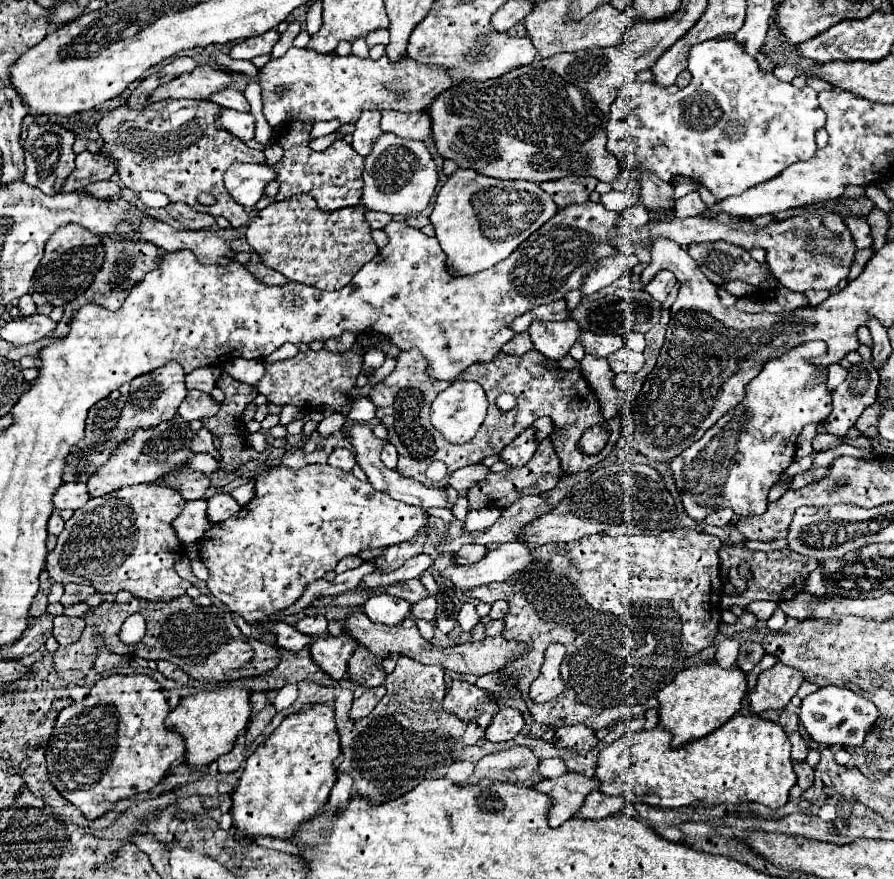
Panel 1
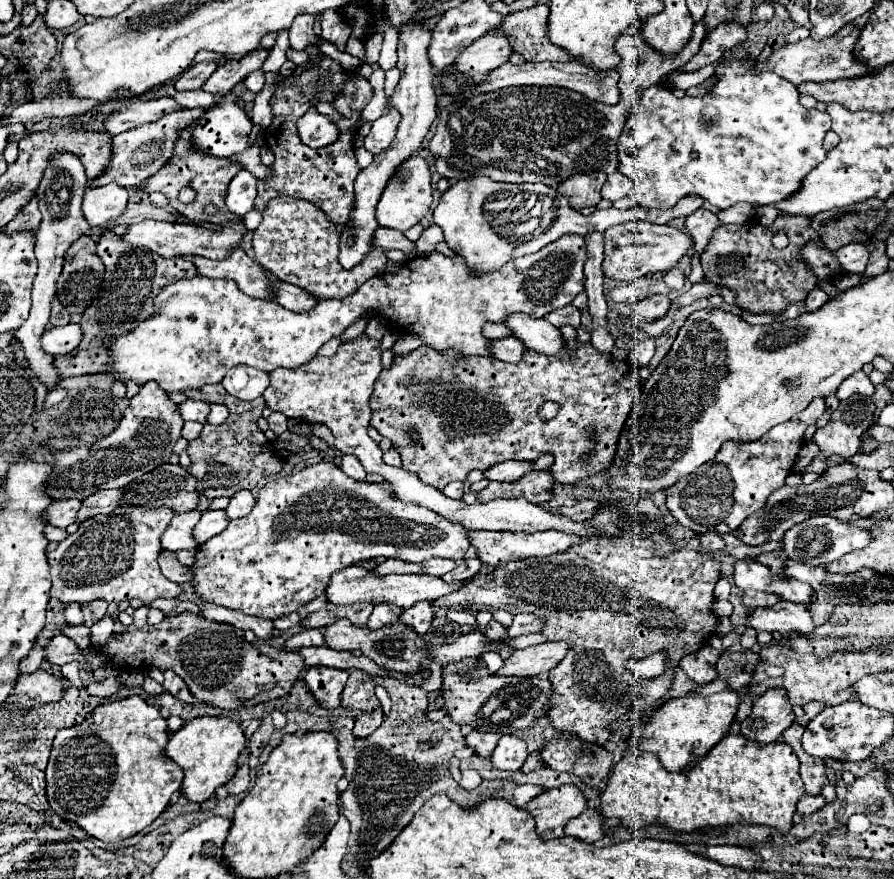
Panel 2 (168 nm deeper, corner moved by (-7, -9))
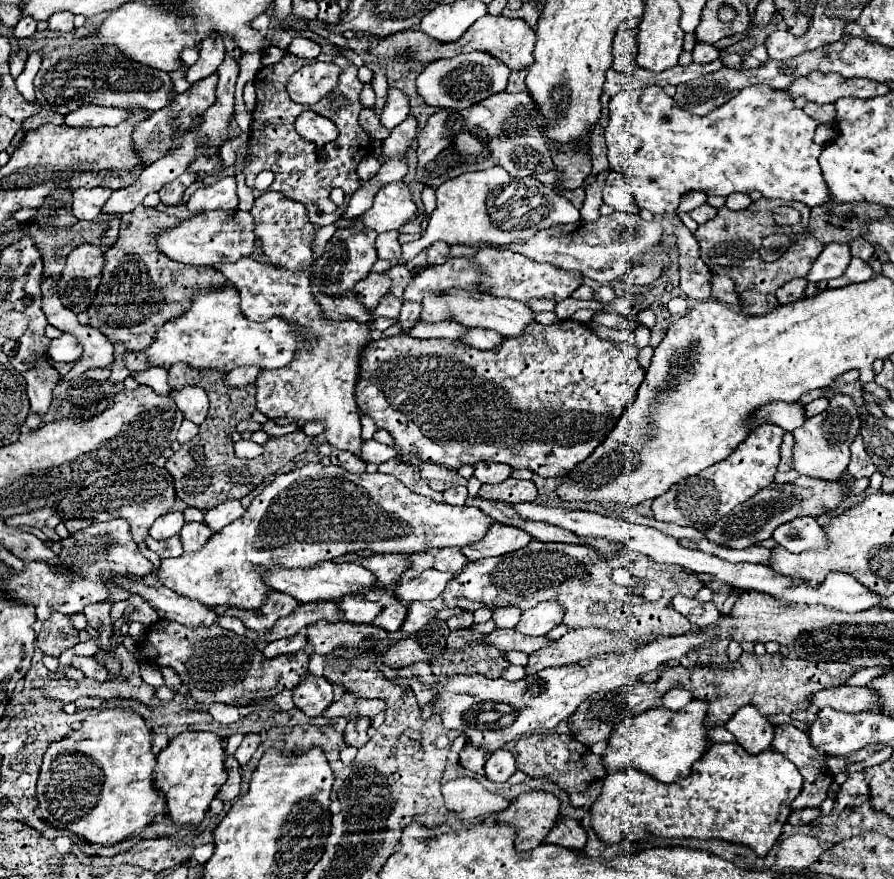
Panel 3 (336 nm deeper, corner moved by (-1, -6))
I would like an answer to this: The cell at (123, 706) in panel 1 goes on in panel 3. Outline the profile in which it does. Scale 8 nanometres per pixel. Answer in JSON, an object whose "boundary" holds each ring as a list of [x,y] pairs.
{"boundary":[[[110,708],[92,712],[78,730],[70,736],[56,740],[48,746],[40,776],[36,798],[40,802],[42,818],[58,830],[68,830],[84,838],[86,842],[96,842],[102,846],[114,846],[140,832],[144,826],[152,824],[156,814],[166,810],[166,796],[154,784],[156,754],[152,752],[154,732],[146,726],[146,720],[132,708]]]}

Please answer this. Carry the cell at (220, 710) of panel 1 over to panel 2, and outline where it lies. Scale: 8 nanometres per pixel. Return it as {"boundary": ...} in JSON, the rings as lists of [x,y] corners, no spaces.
{"boundary":[[[198,717],[186,721],[182,729],[170,735],[166,745],[166,755],[184,769],[184,783],[180,793],[192,803],[204,803],[214,795],[214,791],[226,785],[236,773],[236,759],[246,747],[246,737],[238,721],[224,717]]]}

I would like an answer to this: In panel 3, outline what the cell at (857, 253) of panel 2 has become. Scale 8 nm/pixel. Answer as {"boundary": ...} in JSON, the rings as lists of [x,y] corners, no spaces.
{"boundary":[[[848,244],[824,246],[822,254],[816,258],[814,268],[806,276],[806,280],[820,282],[820,280],[828,280],[828,278],[838,278],[850,264],[850,258],[852,258],[852,254],[850,254]]]}

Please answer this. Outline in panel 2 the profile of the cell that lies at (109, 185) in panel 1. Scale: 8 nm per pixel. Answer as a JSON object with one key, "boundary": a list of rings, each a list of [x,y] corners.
{"boundary":[[[120,185],[88,187],[82,201],[82,213],[90,225],[116,221],[128,203],[128,191]]]}

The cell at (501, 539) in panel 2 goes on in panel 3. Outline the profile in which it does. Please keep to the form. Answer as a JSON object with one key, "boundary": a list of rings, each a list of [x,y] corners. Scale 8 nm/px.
{"boundary":[[[494,522],[490,526],[490,530],[486,532],[486,536],[470,546],[466,546],[462,550],[462,554],[474,562],[474,560],[480,560],[480,558],[486,558],[486,556],[502,556],[502,554],[508,554],[508,552],[514,552],[514,550],[520,550],[524,546],[528,546],[534,538],[516,528],[516,526],[506,526],[506,524],[500,524],[500,522]]]}

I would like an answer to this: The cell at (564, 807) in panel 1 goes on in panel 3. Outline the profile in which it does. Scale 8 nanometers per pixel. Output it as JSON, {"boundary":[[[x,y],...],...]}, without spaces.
{"boundary":[[[534,790],[518,796],[502,810],[496,820],[516,826],[516,850],[532,850],[542,844],[560,816],[560,798],[546,790]]]}

